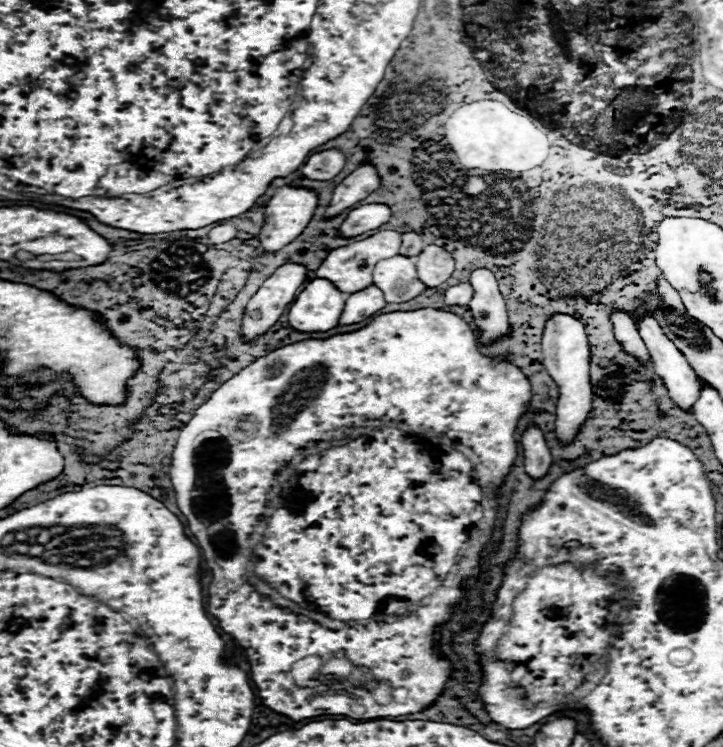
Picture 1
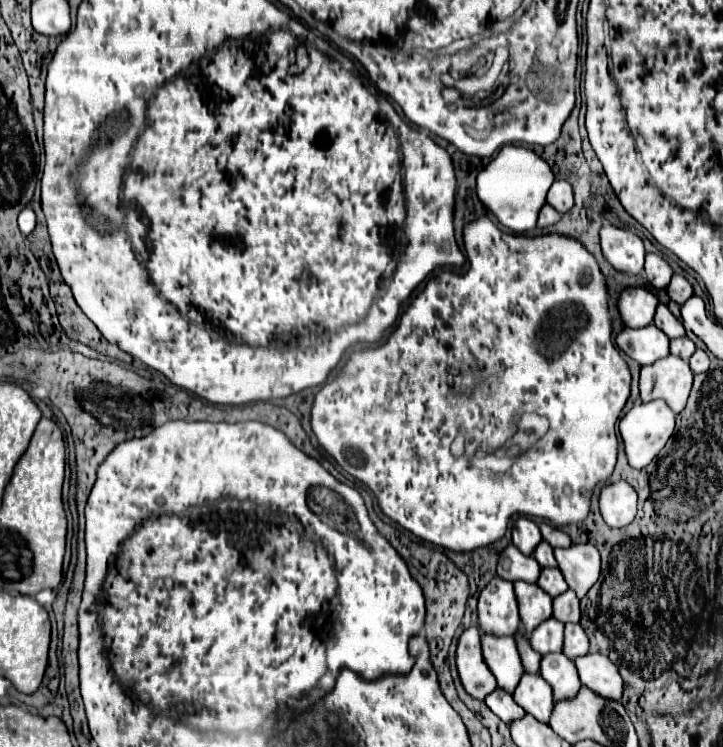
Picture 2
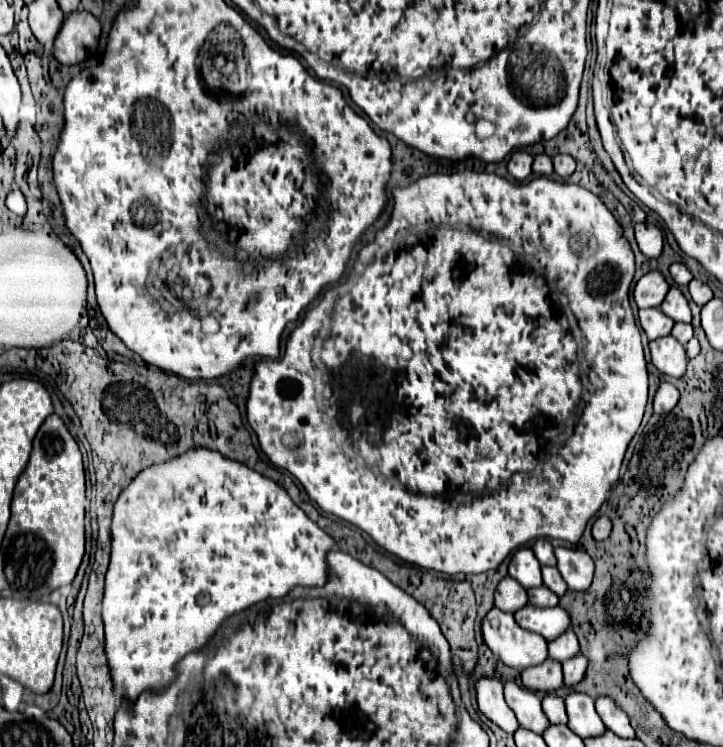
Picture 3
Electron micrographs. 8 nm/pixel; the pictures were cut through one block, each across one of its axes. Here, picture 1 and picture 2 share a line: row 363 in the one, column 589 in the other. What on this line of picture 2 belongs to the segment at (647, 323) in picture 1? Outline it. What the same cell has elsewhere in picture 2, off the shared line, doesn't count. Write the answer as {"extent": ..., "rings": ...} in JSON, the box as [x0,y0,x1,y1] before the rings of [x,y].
{"extent":[576,654,622,700],"rings":[[[586,654],[578,656],[576,668],[580,674],[580,682],[594,690],[596,694],[604,698],[620,700],[622,696],[622,678],[618,674],[618,668],[608,660],[604,654]]]}

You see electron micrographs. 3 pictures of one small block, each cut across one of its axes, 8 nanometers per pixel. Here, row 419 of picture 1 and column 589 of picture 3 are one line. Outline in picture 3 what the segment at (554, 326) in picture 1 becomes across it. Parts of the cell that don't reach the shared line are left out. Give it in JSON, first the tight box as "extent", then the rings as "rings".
{"extent":[554,548,594,592],"rings":[[[556,548],[554,552],[558,558],[558,570],[564,582],[568,584],[568,588],[574,592],[588,590],[594,576],[592,558],[586,552],[572,550],[572,548]]]}

